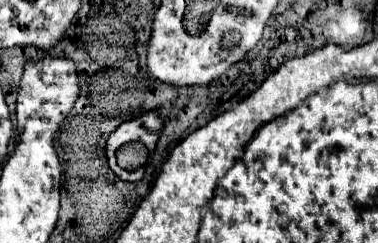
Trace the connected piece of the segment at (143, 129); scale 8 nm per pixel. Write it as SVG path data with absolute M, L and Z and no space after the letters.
M145 113L143 117L137 119L129 119L125 123L121 123L107 139L107 165L111 167L111 171L121 179L121 181L139 181L143 177L145 169L137 169L137 171L125 171L121 167L117 167L115 163L115 151L131 141L141 141L149 151L155 149L155 143L159 139L159 133L163 129L161 119L155 113Z

